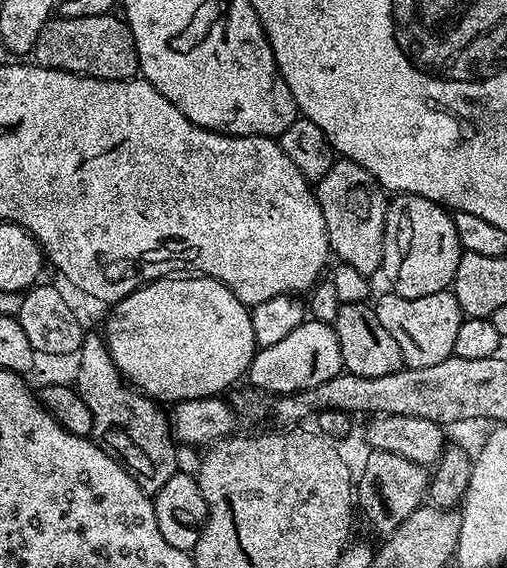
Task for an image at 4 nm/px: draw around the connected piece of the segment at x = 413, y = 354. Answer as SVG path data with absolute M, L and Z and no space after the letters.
M450 290L429 293L429 297L401 297L394 293L386 293L373 306L377 313L377 321L397 341L397 349L401 349L401 357L407 367L428 367L437 365L437 361L445 361L455 354L453 340L457 338L457 329L461 329L465 318L457 297Z

